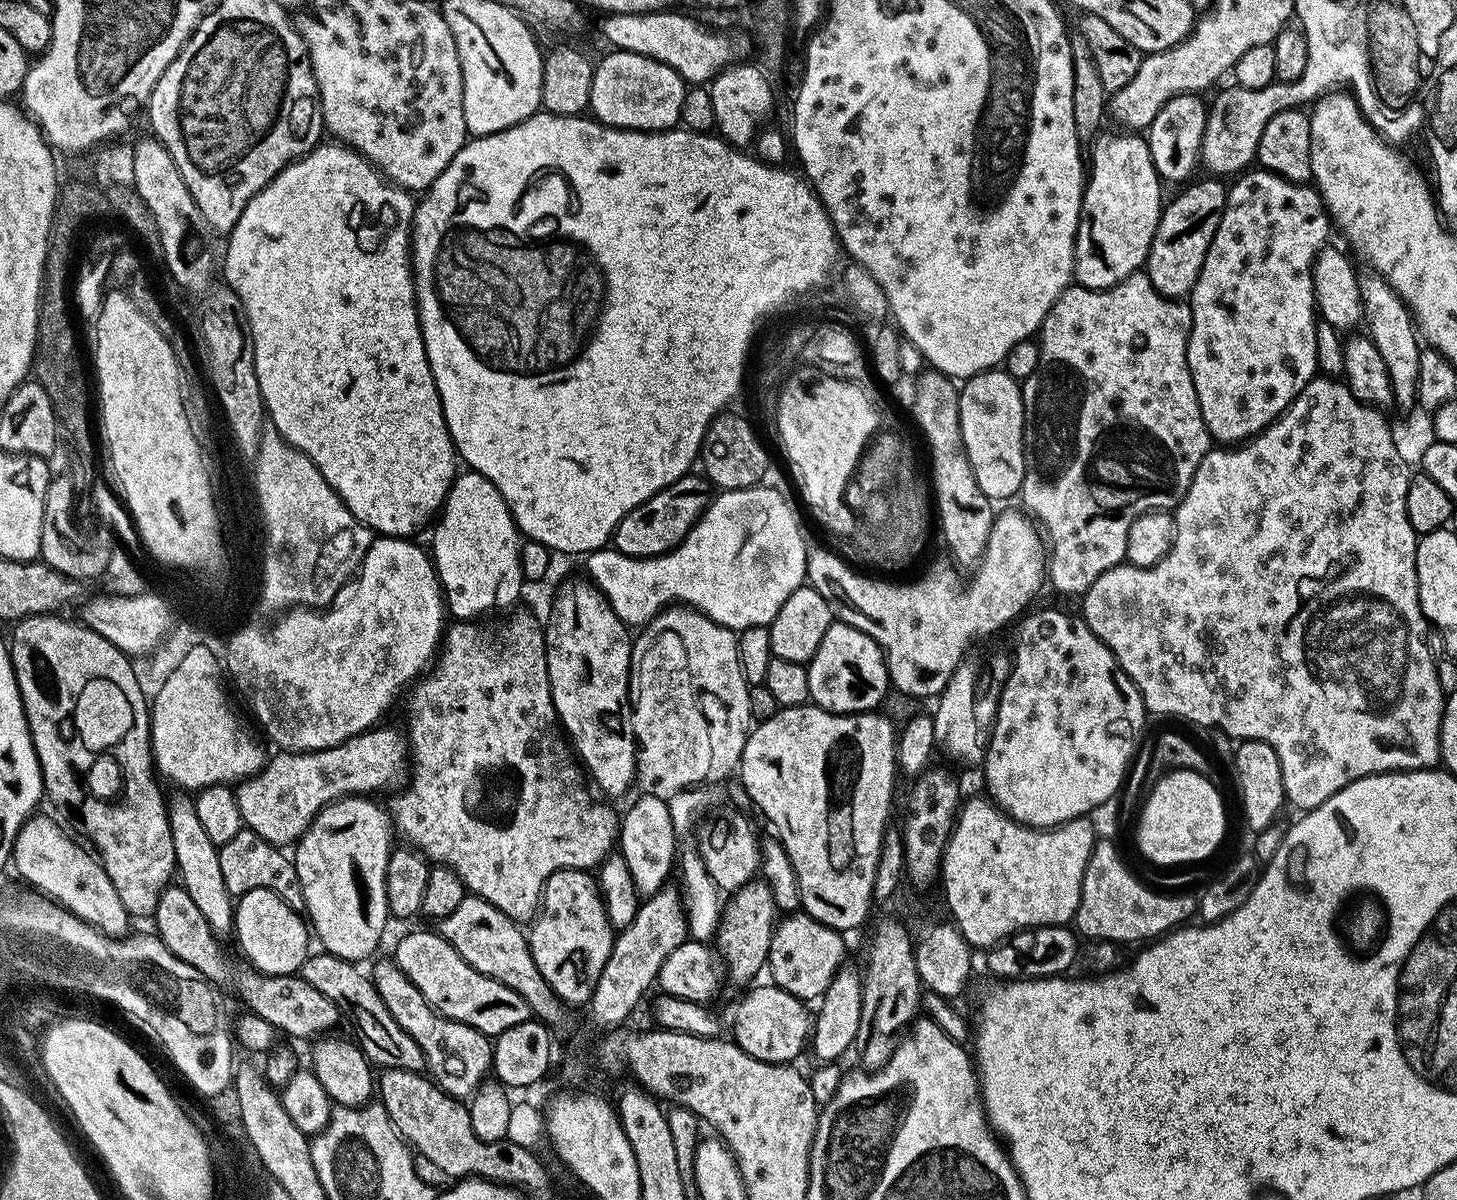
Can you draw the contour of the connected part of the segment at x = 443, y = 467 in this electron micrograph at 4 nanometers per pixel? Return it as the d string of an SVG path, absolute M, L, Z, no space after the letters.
M321 142L311 152L307 152L307 154L301 156L299 160L293 160L291 164L286 165L262 191L254 194L254 198L250 198L246 210L242 210L242 218L238 220L227 237L227 240L229 239L228 253L224 256L224 276L229 280L225 281L240 296L249 318L249 326L253 334L254 362L256 363L256 373L258 374L258 386L262 390L264 410L271 427L275 428L277 434L285 442L297 448L302 454L306 454L310 458L310 462L314 462L314 466L318 466L322 478L326 478L328 485L344 501L344 507L348 508L350 514L354 514L354 518L358 518L361 524L367 526L373 533L380 536L398 536L401 538L411 537L413 535L411 532L418 531L428 519L431 521L439 513L440 509L444 506L444 499L448 496L450 486L458 475L458 467L456 468L456 464L458 465L458 453L456 447L452 445L452 436L448 433L446 418L444 417L444 407L438 394L438 386L434 382L434 374L428 361L426 346L422 338L422 330L420 329L420 310L416 303L416 277L412 270L412 220L416 217L416 206L417 201L414 199L413 193L409 192L407 188L398 188L395 184L385 180L380 175L380 171L356 149L349 148L347 144L339 142Z

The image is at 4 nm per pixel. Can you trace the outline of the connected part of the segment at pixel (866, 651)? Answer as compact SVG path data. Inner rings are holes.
M837 620L826 630L826 635L822 638L814 658L809 661L807 669L811 701L836 715L875 711L890 690L883 649L869 635Z

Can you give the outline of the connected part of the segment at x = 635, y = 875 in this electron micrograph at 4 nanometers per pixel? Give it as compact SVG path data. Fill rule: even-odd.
M643 793L621 817L618 826L618 850L626 860L635 888L642 896L649 896L665 887L666 878L673 873L678 854L678 837L673 830L667 801L656 795Z

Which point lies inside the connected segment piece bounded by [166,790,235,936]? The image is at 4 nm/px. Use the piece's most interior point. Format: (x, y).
(198, 862)

